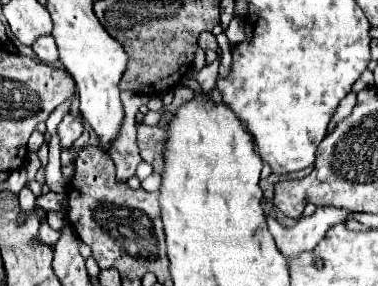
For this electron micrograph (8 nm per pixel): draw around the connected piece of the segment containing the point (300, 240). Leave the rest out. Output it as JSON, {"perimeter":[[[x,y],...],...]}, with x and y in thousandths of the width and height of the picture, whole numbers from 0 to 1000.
{"perimeter":[[[839,724],[839,738],[828,752],[786,766],[786,780],[775,794],[738,787],[722,752],[706,759],[706,787],[728,829],[738,878],[754,892],[754,906],[780,906],[786,892],[833,871],[881,787],[913,780],[918,752],[923,752],[923,738],[913,738],[913,731]]]}

